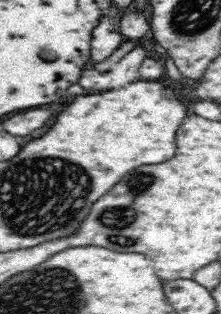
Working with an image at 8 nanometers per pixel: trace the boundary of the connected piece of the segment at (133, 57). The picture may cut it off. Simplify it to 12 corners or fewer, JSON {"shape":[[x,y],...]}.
{"shape":[[135,46],[103,73],[97,89],[125,87],[141,79],[147,49]]}

